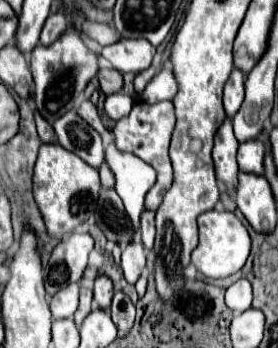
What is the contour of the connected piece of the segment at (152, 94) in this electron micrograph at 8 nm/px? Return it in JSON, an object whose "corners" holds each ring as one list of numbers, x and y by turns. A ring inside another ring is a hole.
{"corners":[[161,69,141,93,141,101,155,105,159,101,171,101,175,93,177,93,177,83,175,83,173,73,169,69]]}

